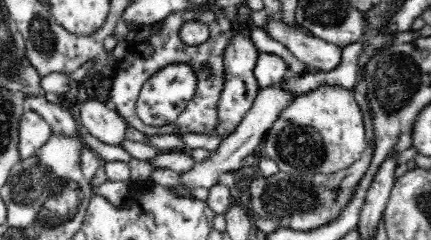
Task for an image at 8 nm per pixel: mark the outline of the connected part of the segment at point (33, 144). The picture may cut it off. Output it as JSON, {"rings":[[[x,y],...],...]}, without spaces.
{"rings":[[[29,110],[21,116],[19,123],[19,159],[31,157],[44,146],[52,134],[49,123],[36,111]]]}

